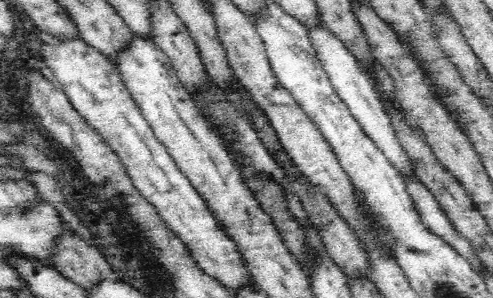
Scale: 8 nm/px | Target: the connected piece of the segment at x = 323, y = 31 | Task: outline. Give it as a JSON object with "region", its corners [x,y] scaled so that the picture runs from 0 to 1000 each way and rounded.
{"region":[[[637,64],[635,74],[617,74],[615,81],[629,151],[633,151],[665,272],[669,272],[669,285],[673,285],[675,309],[690,329],[698,362],[706,366],[706,379],[722,403],[722,416],[730,419],[730,433],[746,460],[746,470],[763,487],[767,507],[787,537],[787,550],[795,554],[807,587],[819,597],[824,617],[850,621],[854,604],[846,594],[842,550],[815,497],[815,480],[807,470],[805,443],[797,426],[793,389],[767,329],[742,228],[730,215],[722,185],[710,171],[702,148],[649,64]]]}

